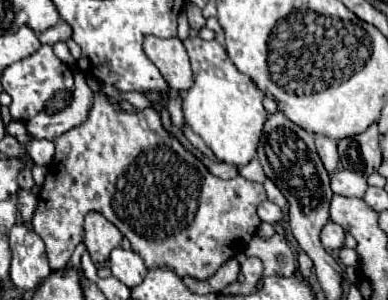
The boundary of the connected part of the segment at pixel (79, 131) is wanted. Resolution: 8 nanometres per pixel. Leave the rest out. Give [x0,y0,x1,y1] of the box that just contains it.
[31,94,265,280]

